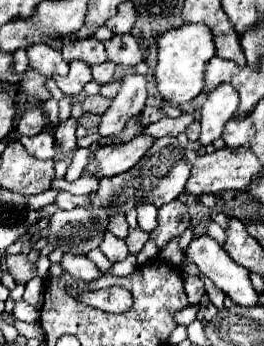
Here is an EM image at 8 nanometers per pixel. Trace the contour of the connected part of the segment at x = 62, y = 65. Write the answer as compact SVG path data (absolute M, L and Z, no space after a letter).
M43 42L29 46L27 56L29 56L29 66L39 70L41 74L45 74L47 78L51 78L53 74L67 74L69 72L69 64L63 60L61 50L55 50Z

